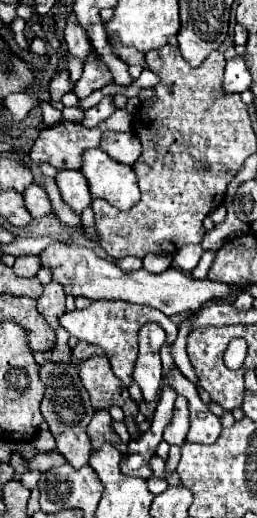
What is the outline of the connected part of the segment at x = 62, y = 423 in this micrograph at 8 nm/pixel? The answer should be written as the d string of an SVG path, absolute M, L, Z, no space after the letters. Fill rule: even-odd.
M80 341L76 345L76 349L72 349L72 363L70 365L58 365L58 363L46 361L40 367L40 379L46 383L46 395L44 395L44 401L42 401L42 407L40 407L42 415L44 415L44 421L50 425L50 433L56 439L58 453L64 455L64 459L76 469L86 465L90 455L92 455L92 445L88 441L86 427L88 427L88 423L94 415L94 407L90 405L90 397L88 397L86 389L82 387L80 377L76 373L76 365L82 359L88 359L92 355L104 355L104 351L90 345L90 343Z

